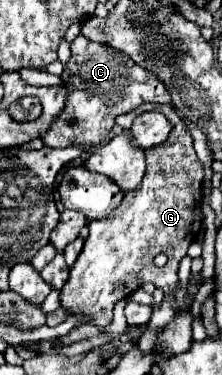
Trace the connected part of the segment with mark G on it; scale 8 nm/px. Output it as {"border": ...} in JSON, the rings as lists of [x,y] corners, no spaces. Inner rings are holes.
{"border":[[[145,102],[135,110],[118,116],[116,123],[129,129],[137,115],[154,110],[164,113],[172,123],[166,143],[146,149],[146,175],[142,185],[128,191],[122,205],[106,219],[94,219],[88,223],[90,235],[84,241],[80,257],[70,269],[70,279],[62,287],[62,307],[70,313],[92,315],[92,325],[98,327],[112,321],[116,301],[142,287],[146,281],[152,281],[156,287],[164,289],[164,293],[174,291],[178,285],[178,263],[202,227],[200,199],[204,171],[180,115],[169,104]],[[158,253],[168,257],[164,267],[154,265],[154,257]]]}

